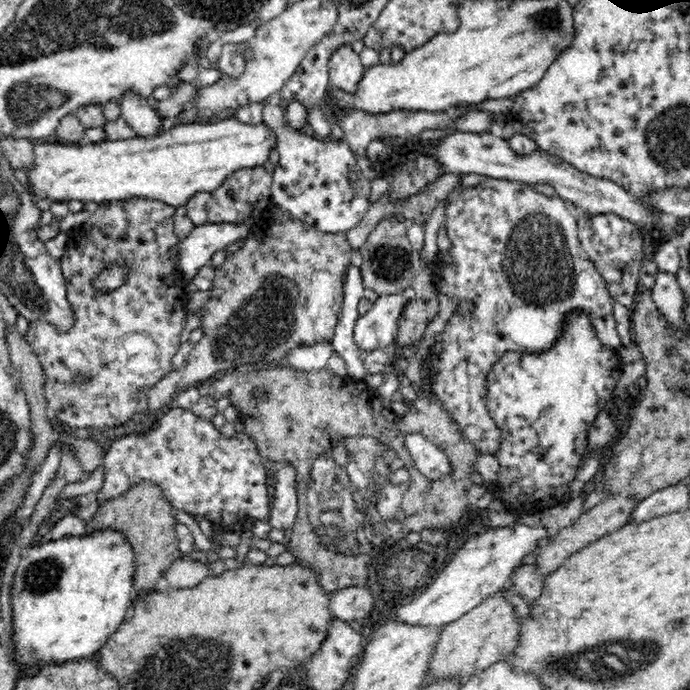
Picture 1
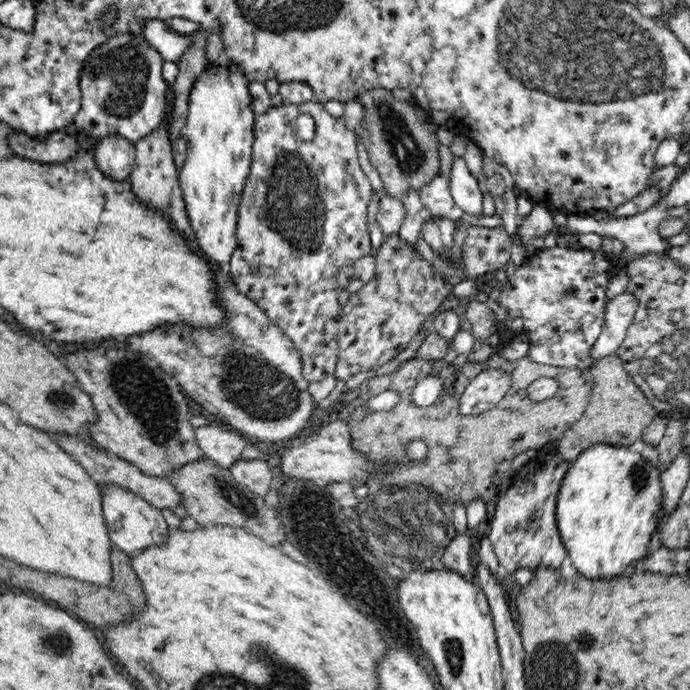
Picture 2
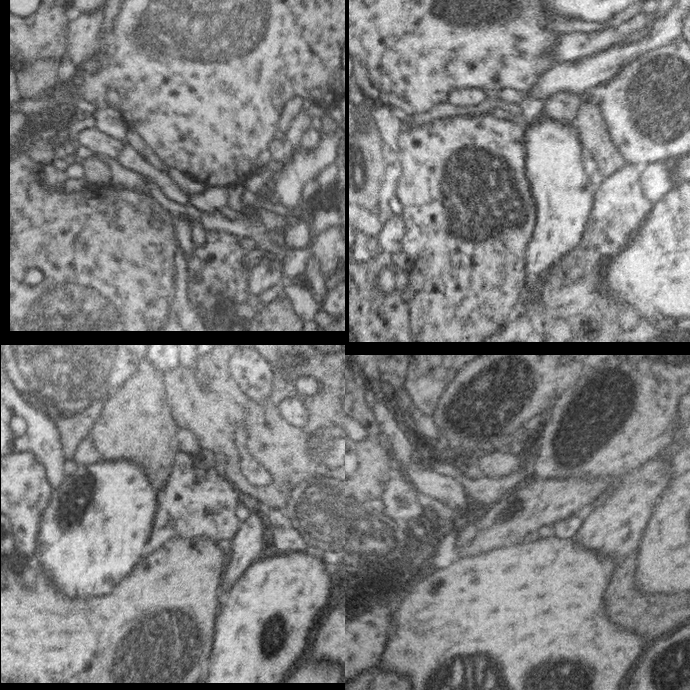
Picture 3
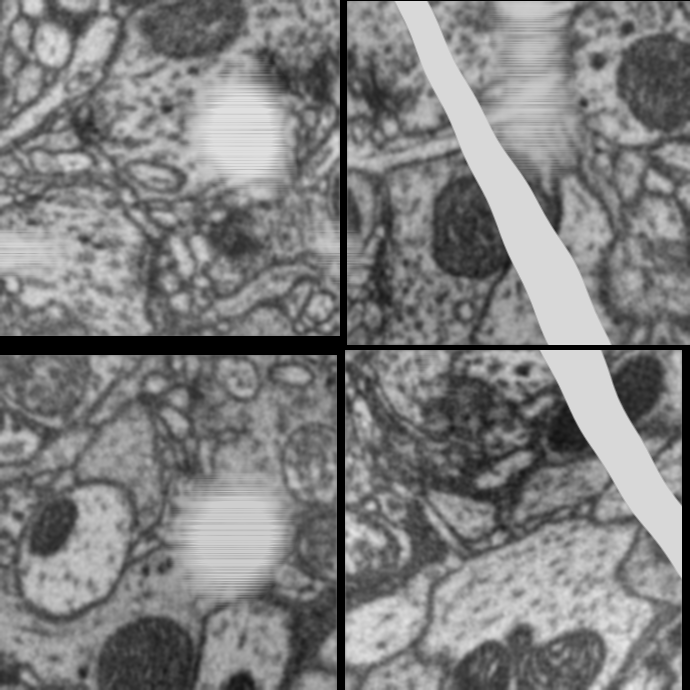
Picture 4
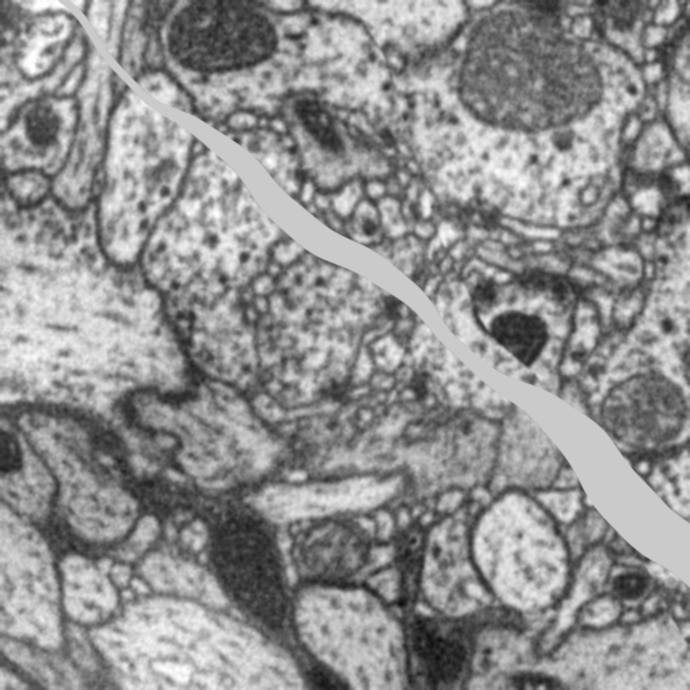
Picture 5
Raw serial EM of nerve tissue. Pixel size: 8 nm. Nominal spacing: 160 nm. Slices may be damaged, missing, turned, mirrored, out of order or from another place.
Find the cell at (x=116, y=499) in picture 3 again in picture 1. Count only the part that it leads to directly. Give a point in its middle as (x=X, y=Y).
(x=68, y=597)

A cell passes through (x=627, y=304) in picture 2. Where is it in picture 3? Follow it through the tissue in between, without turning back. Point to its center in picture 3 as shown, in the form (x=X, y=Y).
(x=164, y=352)

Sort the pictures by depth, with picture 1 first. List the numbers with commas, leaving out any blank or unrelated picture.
1, 4, 3, 2, 5

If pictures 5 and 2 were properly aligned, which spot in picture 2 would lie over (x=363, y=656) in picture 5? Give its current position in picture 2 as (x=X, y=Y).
(x=455, y=629)

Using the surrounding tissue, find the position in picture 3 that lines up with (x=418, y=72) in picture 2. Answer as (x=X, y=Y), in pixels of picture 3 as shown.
(x=337, y=62)

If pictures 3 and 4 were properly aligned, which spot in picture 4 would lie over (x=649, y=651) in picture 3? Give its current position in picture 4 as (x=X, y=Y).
(x=638, y=631)

